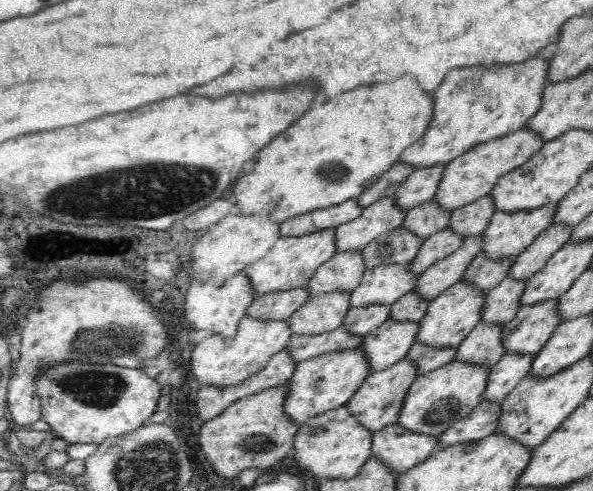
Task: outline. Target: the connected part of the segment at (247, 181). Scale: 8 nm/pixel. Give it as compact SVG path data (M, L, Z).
M399 76L391 82L373 84L355 88L335 96L331 102L309 110L303 118L291 124L275 136L266 147L258 152L257 166L251 174L239 178L235 188L231 188L233 198L237 200L239 213L243 215L261 212L271 206L271 220L282 223L288 218L317 209L341 204L349 199L357 199L391 166L397 163L399 156L407 147L418 141L427 130L434 116L434 100L419 88L415 76Z

